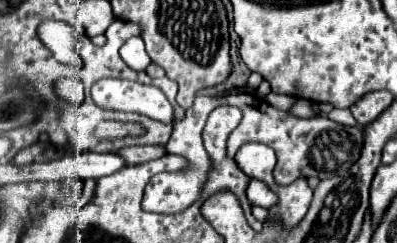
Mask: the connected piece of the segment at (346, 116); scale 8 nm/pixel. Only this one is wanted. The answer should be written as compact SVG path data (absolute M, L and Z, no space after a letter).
M333 109L331 113L327 113L327 117L329 117L331 121L343 123L343 125L355 125L355 119L353 119L351 111L347 111L347 109Z

